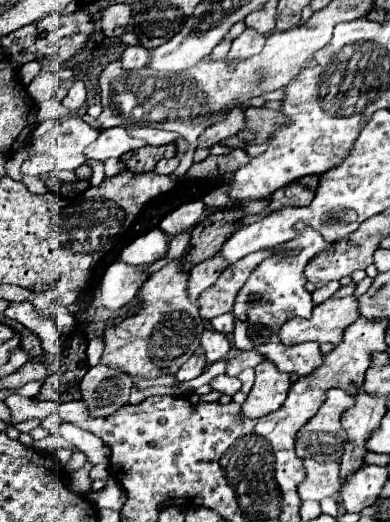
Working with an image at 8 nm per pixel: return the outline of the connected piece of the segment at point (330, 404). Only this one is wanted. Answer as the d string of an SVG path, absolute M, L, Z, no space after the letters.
M328 389L318 413L296 435L296 455L300 459L312 457L322 461L340 461L346 445L340 415L352 405L354 399L344 389Z

